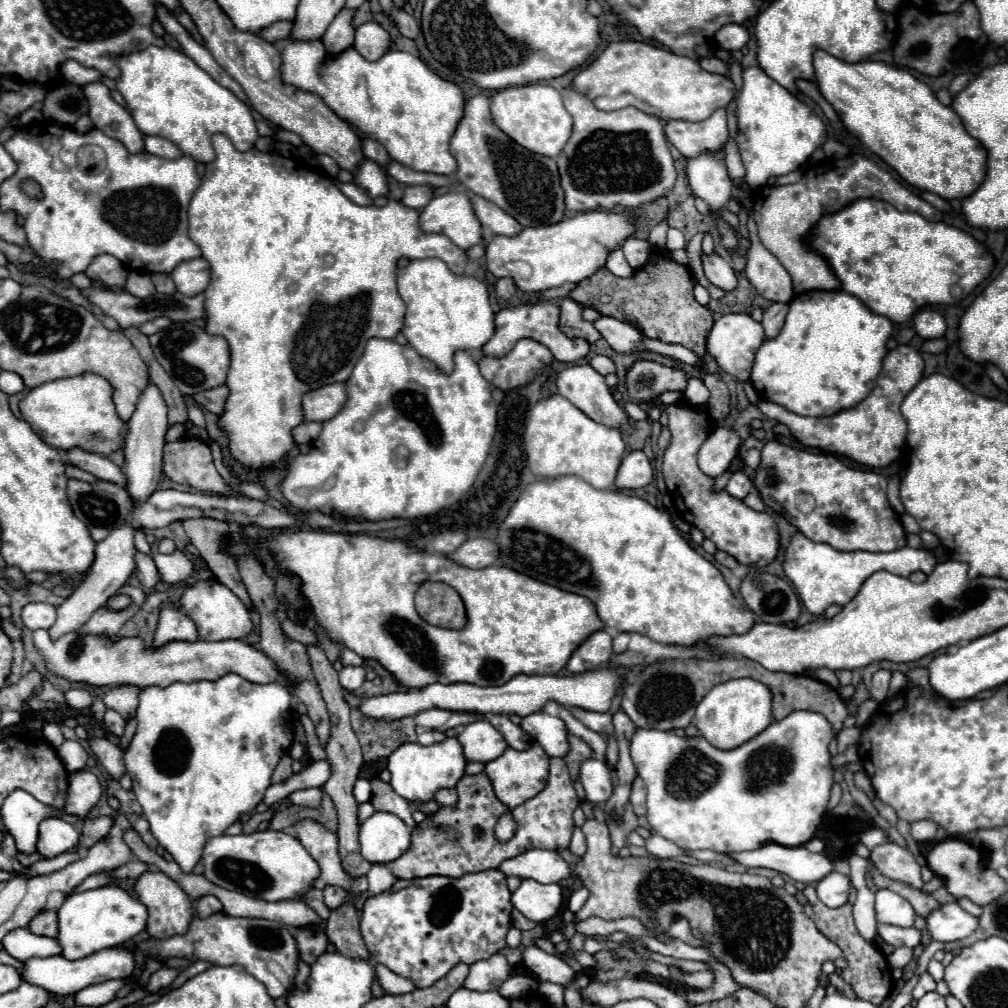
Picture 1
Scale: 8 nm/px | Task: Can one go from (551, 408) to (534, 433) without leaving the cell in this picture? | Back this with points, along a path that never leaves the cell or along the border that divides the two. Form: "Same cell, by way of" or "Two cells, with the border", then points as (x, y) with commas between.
Same cell, by way of (534, 423)

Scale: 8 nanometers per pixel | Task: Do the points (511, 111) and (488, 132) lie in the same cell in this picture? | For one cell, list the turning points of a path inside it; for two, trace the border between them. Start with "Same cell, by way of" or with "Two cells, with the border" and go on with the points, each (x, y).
Two cells, with the border (490, 95), (492, 119), (504, 133), (508, 134), (508, 137), (512, 138), (512, 141), (521, 145), (524, 149), (532, 151), (532, 153), (555, 158)

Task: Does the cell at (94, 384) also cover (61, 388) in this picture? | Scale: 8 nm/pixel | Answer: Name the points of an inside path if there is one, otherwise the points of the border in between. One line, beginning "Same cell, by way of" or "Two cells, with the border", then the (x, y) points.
Same cell, by way of (78, 391)

